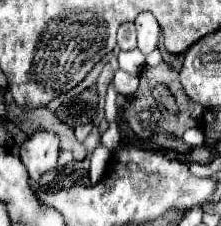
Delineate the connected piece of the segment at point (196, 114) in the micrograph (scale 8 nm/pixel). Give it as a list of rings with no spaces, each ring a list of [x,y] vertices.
[[[161,62],[159,66],[143,68],[139,90],[129,98],[129,102],[123,110],[123,118],[125,118],[127,126],[135,132],[137,138],[147,140],[149,136],[153,136],[157,132],[169,132],[173,136],[183,136],[183,132],[187,128],[199,126],[203,112],[205,112],[205,108],[201,104],[191,102],[191,98],[187,98],[183,94],[179,74],[169,64]]]

